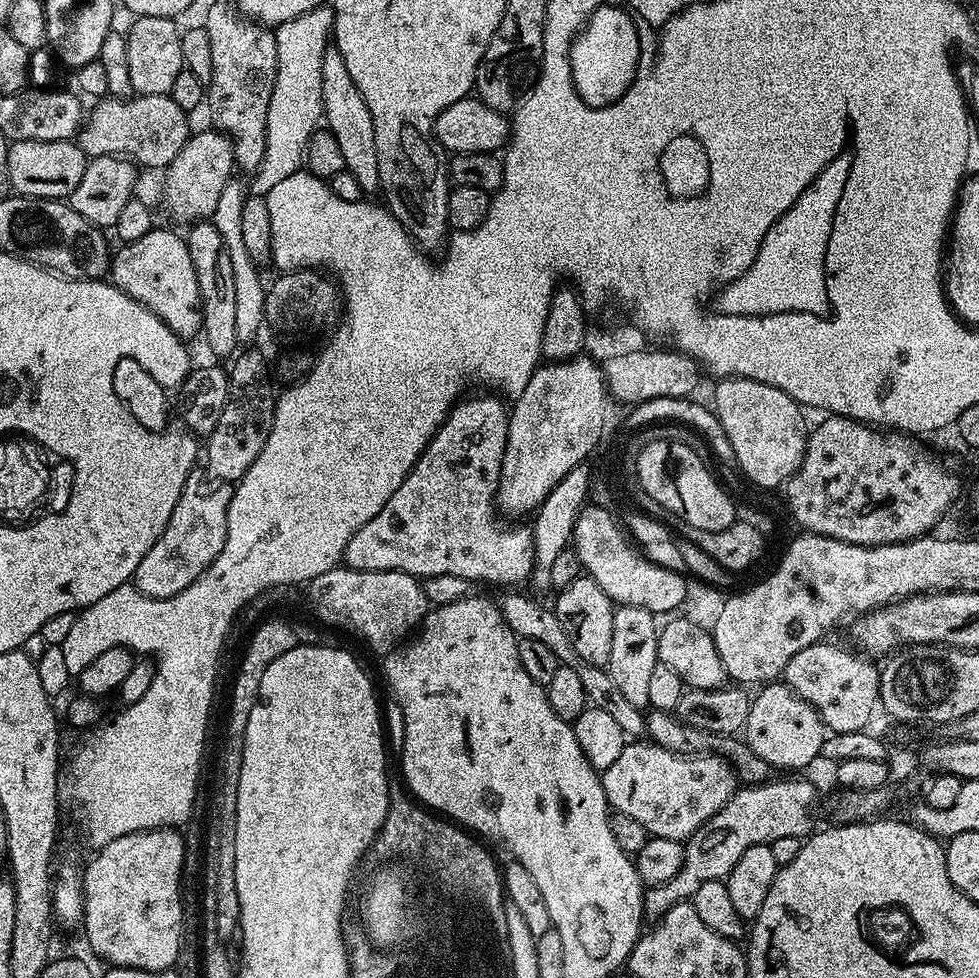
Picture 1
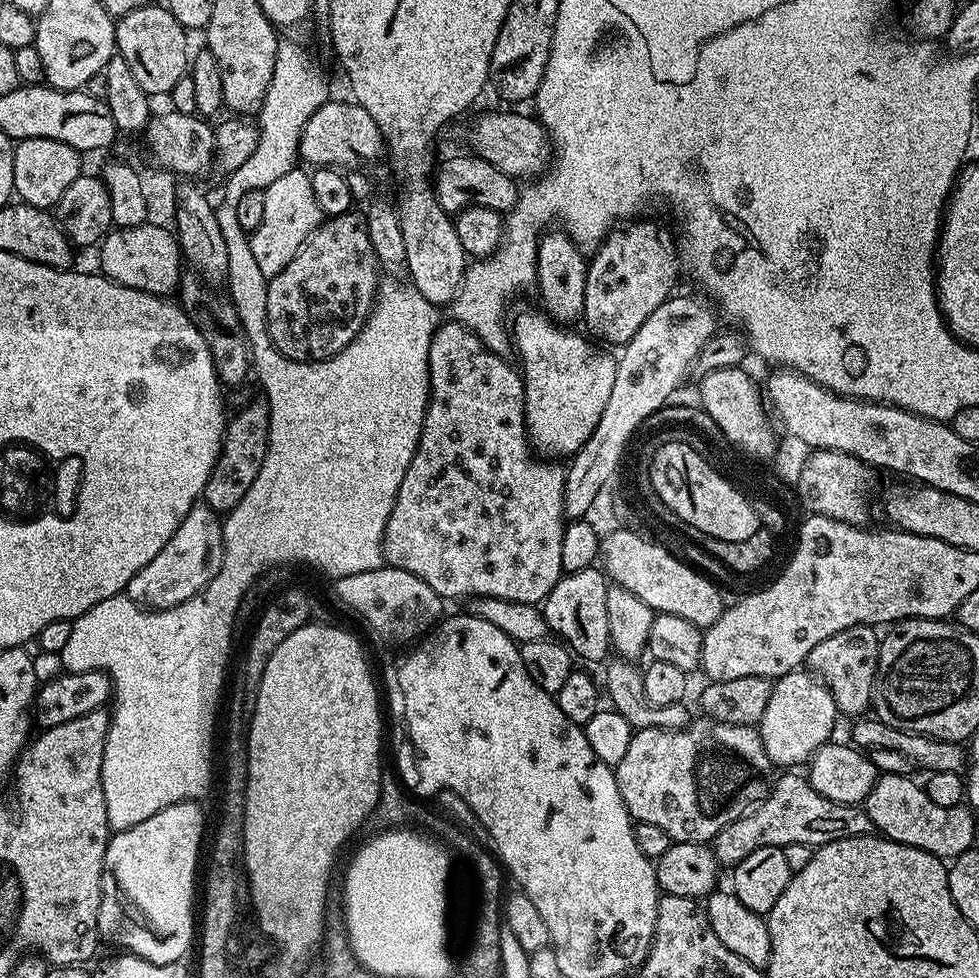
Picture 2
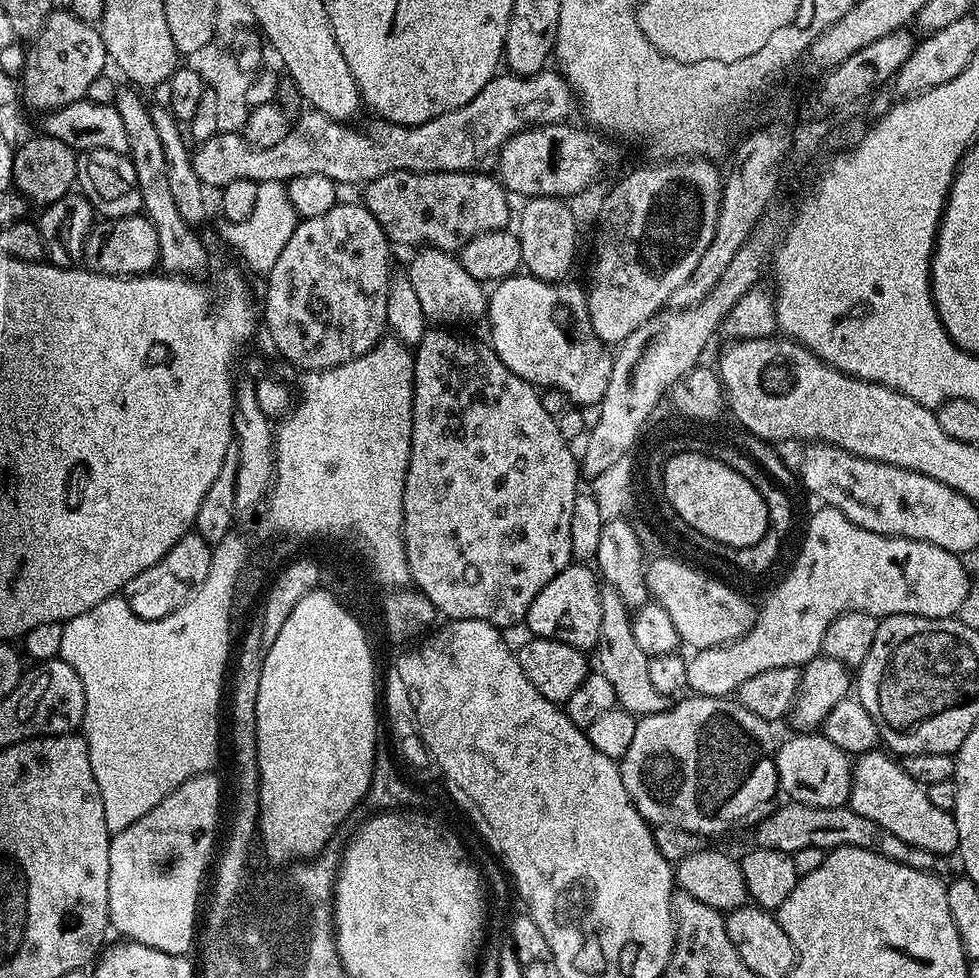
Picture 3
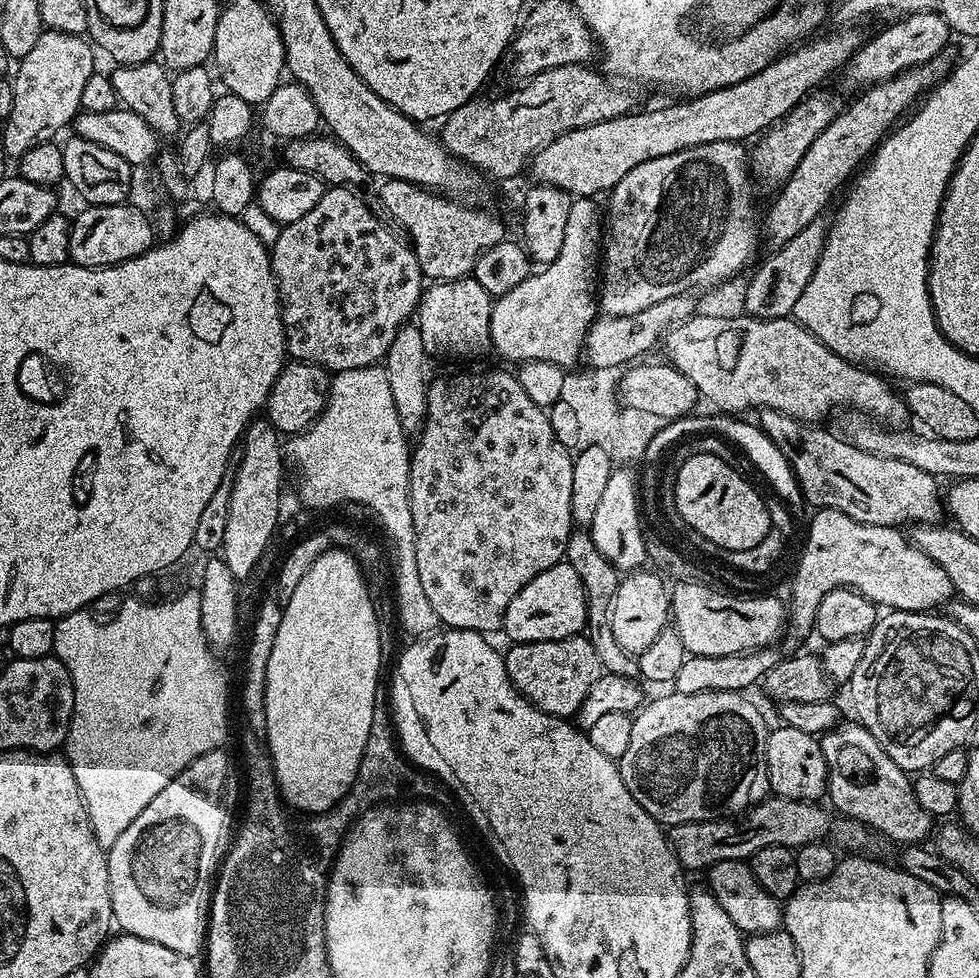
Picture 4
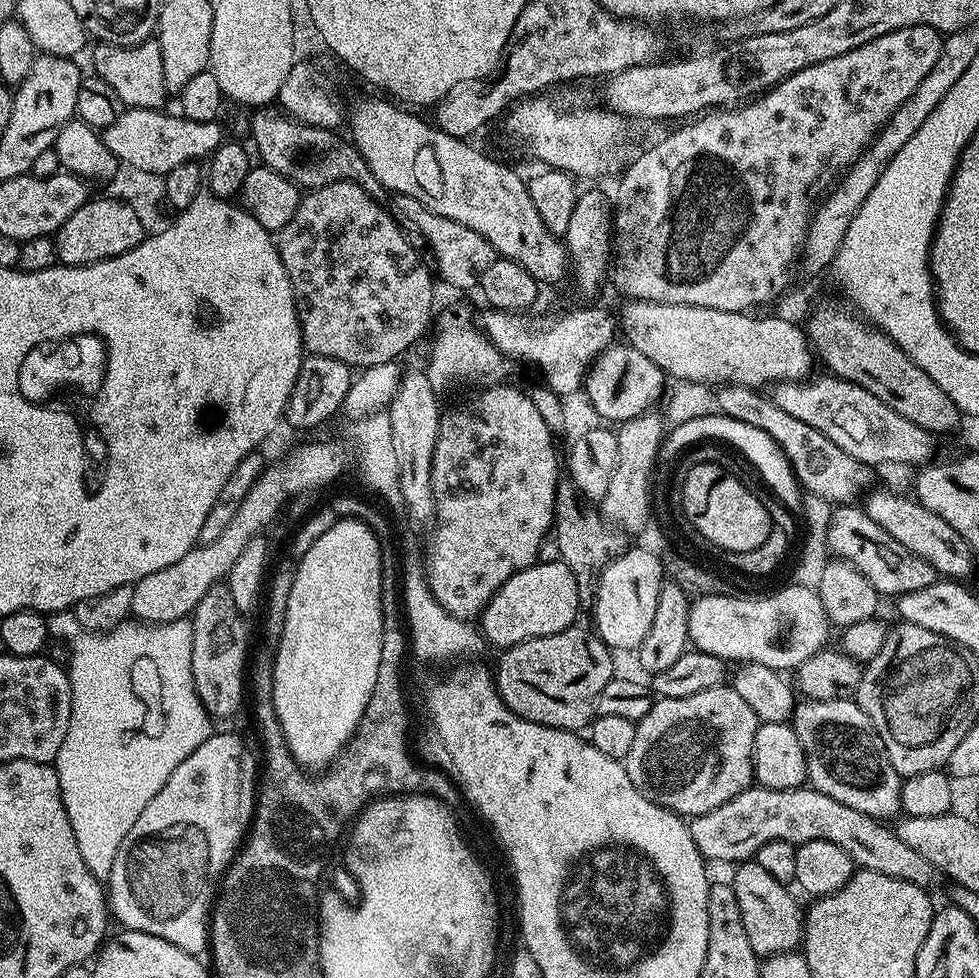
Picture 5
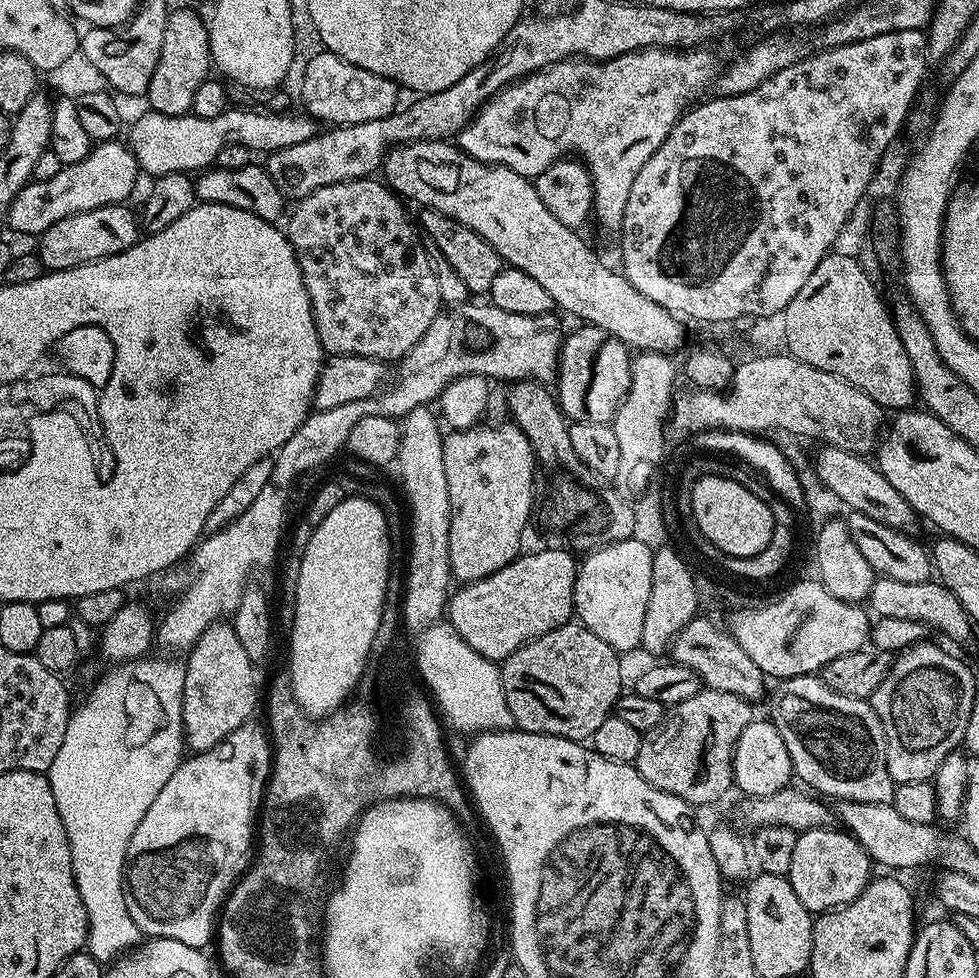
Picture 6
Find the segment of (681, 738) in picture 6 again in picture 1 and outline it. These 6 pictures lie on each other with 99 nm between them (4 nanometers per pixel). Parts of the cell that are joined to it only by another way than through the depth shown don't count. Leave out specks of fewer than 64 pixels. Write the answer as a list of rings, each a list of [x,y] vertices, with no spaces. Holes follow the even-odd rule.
[[[651,742],[625,743],[618,759],[603,769],[600,781],[612,812],[621,812],[637,820],[647,830],[649,837],[670,838],[681,842],[689,840],[703,824],[714,818],[714,814],[726,806],[738,787],[735,770],[720,756],[679,756]]]

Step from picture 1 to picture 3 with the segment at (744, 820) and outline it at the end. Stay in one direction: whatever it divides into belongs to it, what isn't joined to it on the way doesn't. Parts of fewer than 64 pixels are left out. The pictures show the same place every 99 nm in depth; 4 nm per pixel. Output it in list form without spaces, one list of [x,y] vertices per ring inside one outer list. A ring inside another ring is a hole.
[[[784,802],[777,812],[769,811],[760,825],[757,823],[757,848],[773,848],[789,854],[798,850],[806,850],[806,846],[818,846],[825,850],[858,846],[871,852],[882,854],[882,858],[890,858],[894,862],[902,862],[914,870],[944,874],[948,868],[948,860],[943,856],[935,856],[930,850],[922,850],[918,846],[910,846],[910,842],[902,842],[902,838],[890,834],[890,830],[882,830],[878,822],[870,822],[870,818],[862,818],[850,806],[842,808],[815,808],[795,802]]]

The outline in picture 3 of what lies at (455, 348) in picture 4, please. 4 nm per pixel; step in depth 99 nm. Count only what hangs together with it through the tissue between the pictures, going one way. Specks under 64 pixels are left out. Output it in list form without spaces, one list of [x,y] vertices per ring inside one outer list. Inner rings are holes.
[[[427,246],[417,252],[420,253],[406,265],[406,271],[410,286],[414,286],[414,294],[418,294],[418,303],[422,306],[425,321],[440,326],[456,326],[452,324],[464,324],[467,320],[476,320],[479,316],[481,319],[485,315],[488,306],[485,285],[470,278],[470,274],[462,270],[459,259],[453,253]]]

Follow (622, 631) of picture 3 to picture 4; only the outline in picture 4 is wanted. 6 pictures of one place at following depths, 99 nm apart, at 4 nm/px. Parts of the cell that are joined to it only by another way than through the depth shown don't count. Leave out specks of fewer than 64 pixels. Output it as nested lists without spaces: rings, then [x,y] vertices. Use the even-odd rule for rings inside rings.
[[[584,530],[573,531],[566,542],[564,560],[574,566],[578,573],[578,578],[582,578],[582,586],[586,594],[586,606],[588,607],[588,623],[586,625],[586,635],[588,640],[598,650],[600,666],[604,672],[613,672],[619,676],[640,676],[640,661],[635,656],[631,656],[618,642],[618,638],[612,629],[612,604],[616,600],[616,591],[622,579],[621,573],[616,571],[616,567],[610,563],[594,546],[594,538]]]

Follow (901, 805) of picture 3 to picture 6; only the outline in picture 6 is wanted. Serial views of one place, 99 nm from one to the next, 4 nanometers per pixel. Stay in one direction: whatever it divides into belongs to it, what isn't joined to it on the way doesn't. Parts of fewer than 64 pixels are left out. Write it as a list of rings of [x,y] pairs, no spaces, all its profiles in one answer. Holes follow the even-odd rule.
[[[819,675],[795,676],[779,681],[772,692],[772,725],[782,734],[786,750],[790,750],[790,762],[795,779],[821,797],[833,796],[833,801],[853,800],[854,802],[882,802],[890,804],[896,789],[886,766],[886,734],[878,714],[874,714],[868,700],[846,698],[824,684]]]

